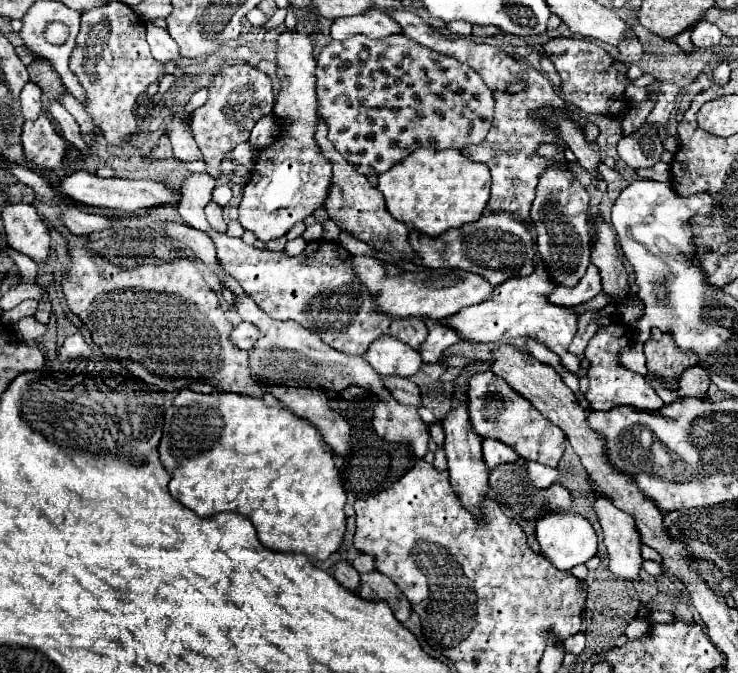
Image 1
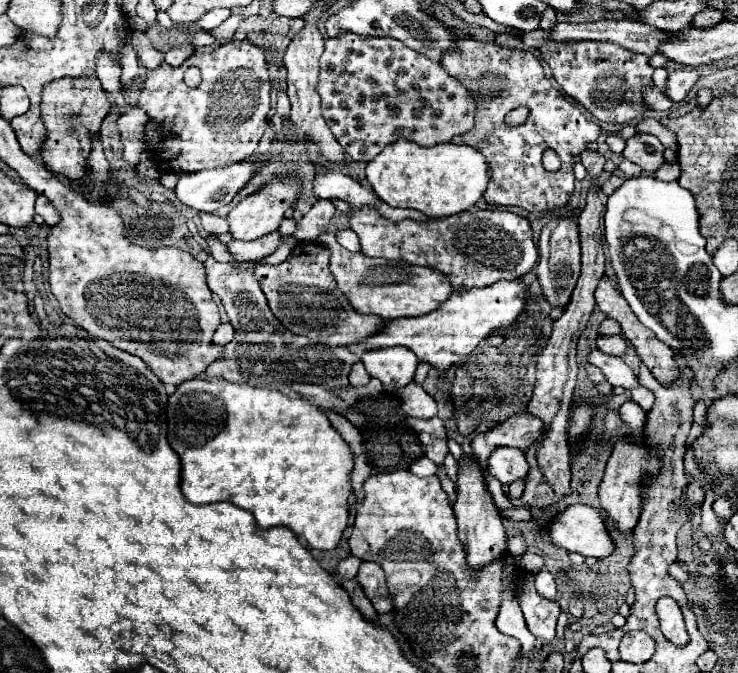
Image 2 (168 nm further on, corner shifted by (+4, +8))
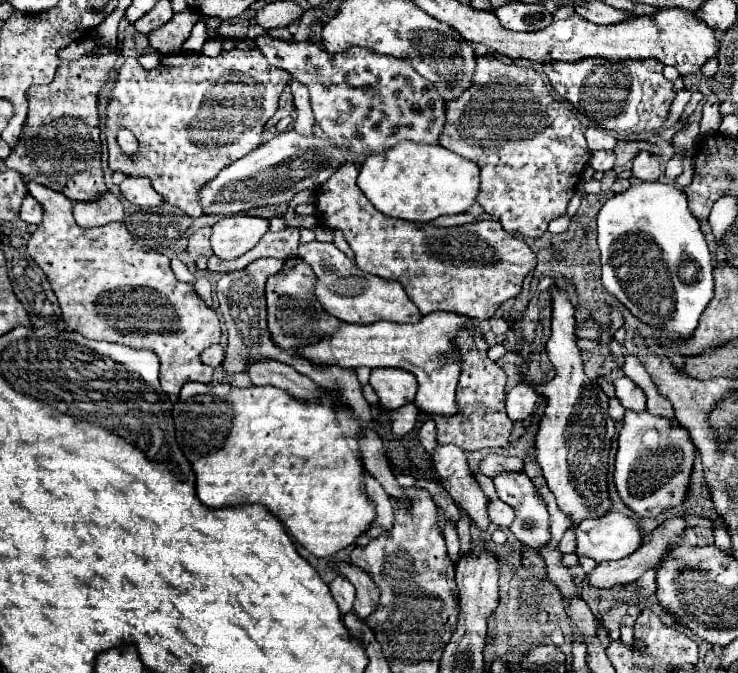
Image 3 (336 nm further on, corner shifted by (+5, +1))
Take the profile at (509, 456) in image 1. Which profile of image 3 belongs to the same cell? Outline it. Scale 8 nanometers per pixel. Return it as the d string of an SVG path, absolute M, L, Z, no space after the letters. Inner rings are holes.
M523 471L499 473L493 481L499 499L515 507L515 519L509 527L515 539L533 549L545 545L549 541L549 513L533 481ZM525 521L533 521L533 527L523 527Z

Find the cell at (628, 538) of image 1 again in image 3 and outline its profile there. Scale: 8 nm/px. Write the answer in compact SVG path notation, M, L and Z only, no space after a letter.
M627 411L617 445L615 487L621 501L635 515L657 517L659 513L667 513L685 501L695 459L695 445L687 429L669 419L649 415L647 411Z

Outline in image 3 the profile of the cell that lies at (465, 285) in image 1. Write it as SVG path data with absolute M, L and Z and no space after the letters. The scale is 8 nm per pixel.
M319 241L305 243L299 247L299 257L311 265L311 269L319 279L315 287L317 299L337 319L345 323L359 323L359 325L367 325L375 321L415 323L423 319L423 313L419 313L417 305L407 297L399 281L383 279L379 275L371 275L357 269L357 265L333 243L319 243Z

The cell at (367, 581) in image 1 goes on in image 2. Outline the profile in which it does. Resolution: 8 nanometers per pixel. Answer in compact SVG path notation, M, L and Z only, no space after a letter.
M362 562L356 580L360 582L364 594L380 614L392 612L392 598L388 596L386 590L384 570L376 562Z

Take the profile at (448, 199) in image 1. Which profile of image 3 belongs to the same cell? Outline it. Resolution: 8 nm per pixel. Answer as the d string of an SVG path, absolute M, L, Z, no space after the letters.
M403 141L387 149L383 155L369 155L361 165L357 185L387 217L427 223L441 215L465 213L477 199L481 173L479 167L455 155L441 145L421 145Z

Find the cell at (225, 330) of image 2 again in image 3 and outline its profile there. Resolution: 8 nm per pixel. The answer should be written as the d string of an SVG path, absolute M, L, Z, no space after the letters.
M215 343L215 345L207 347L207 349L201 353L201 361L207 363L207 365L211 365L211 367L217 367L217 365L223 361L223 355L225 355L223 345Z

